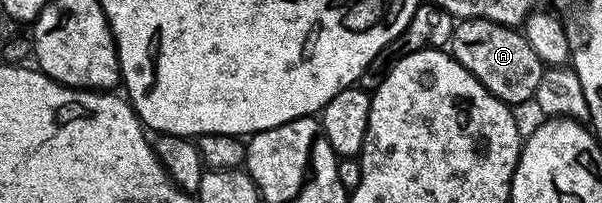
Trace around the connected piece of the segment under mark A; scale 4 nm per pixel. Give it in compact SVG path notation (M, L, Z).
M487 19L457 20L448 51L464 69L468 69L468 73L472 73L472 77L476 77L476 81L480 81L480 85L484 85L484 89L488 89L488 93L511 105L529 104L544 72L544 64L519 28L505 27Z

